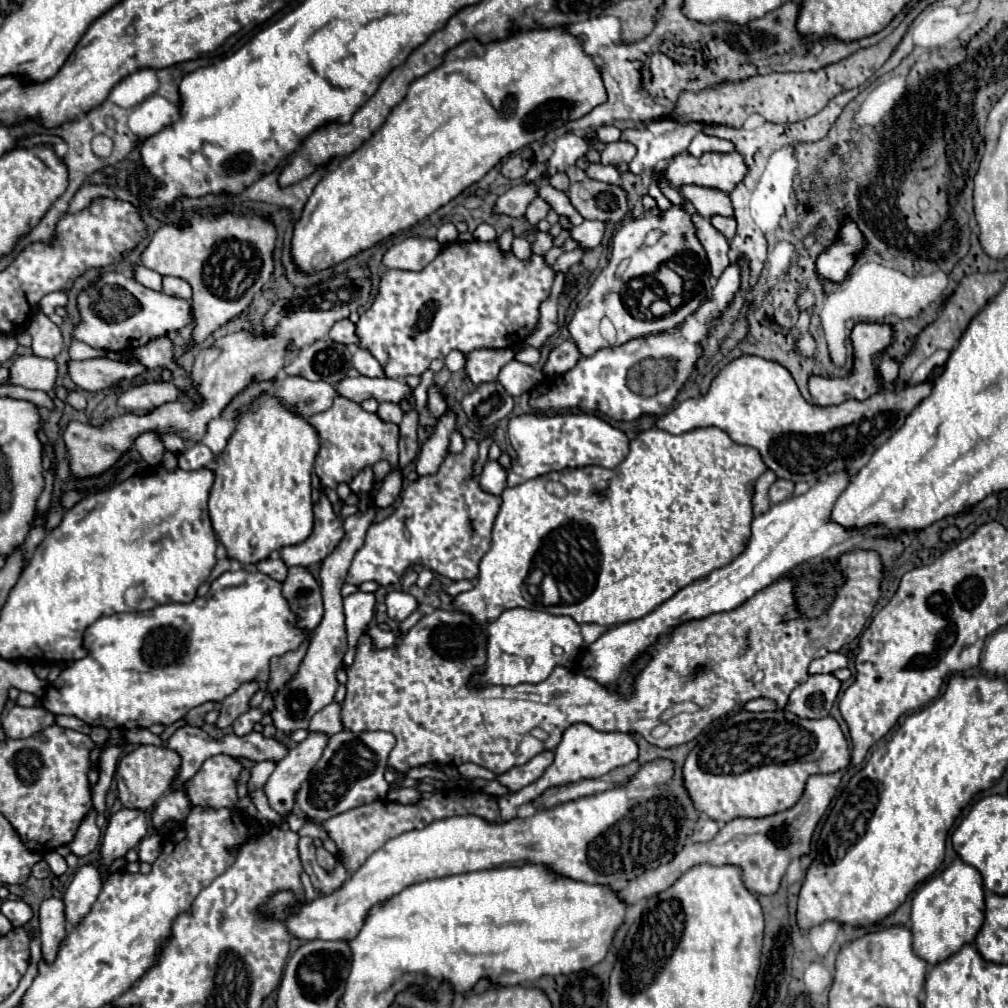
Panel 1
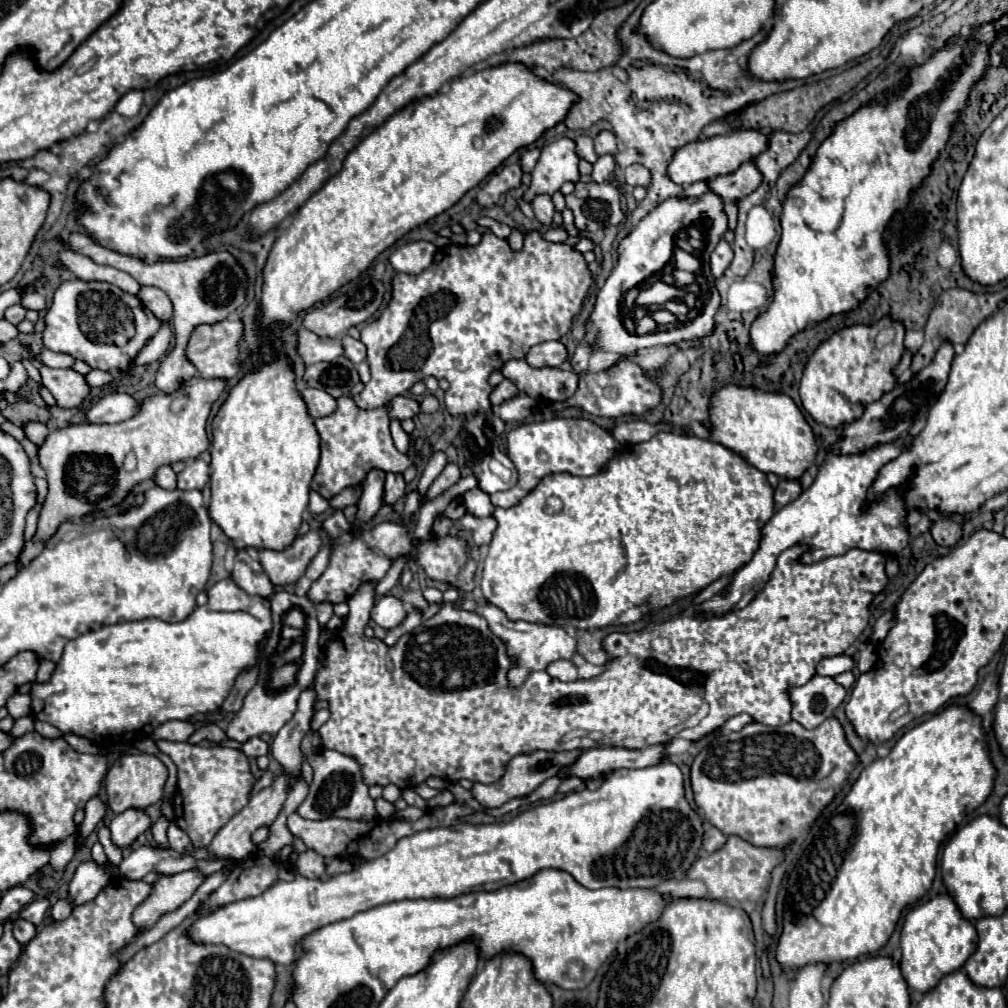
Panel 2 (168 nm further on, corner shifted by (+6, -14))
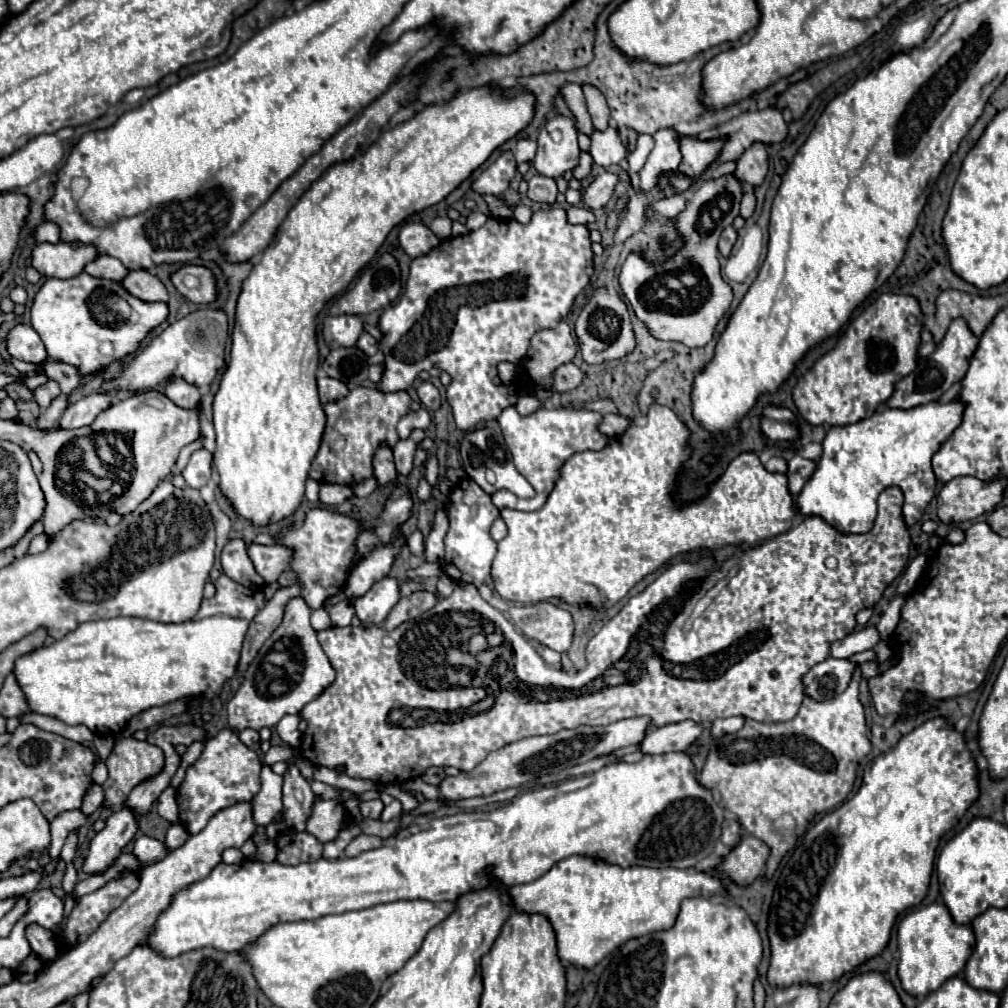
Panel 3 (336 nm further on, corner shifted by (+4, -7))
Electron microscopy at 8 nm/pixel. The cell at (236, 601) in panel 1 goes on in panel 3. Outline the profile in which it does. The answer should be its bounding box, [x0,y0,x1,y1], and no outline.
[14,575,266,737]

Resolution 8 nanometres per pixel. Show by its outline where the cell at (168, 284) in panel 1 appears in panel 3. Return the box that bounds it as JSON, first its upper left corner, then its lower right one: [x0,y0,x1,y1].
[122,271,168,303]

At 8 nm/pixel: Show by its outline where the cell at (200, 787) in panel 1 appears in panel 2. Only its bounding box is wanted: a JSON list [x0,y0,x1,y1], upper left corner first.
[158,740,256,846]

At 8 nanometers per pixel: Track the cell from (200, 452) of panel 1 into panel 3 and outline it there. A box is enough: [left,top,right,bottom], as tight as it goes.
[182,449,212,489]

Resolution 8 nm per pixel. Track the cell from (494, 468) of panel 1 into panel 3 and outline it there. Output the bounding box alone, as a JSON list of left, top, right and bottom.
[442,479,500,587]

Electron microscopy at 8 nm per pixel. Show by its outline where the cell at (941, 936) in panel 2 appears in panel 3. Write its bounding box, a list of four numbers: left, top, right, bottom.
[898,903,974,997]

